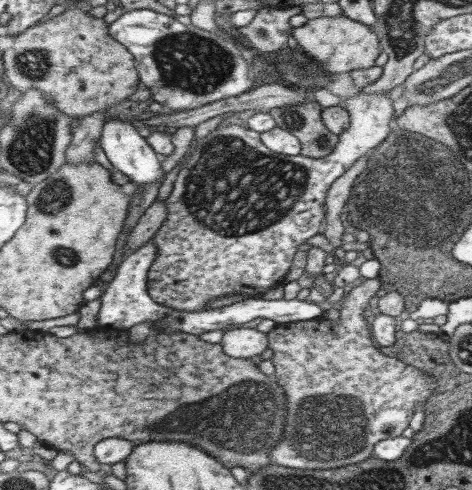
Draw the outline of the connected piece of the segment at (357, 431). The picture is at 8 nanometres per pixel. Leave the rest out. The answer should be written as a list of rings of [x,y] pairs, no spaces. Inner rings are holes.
[[[379,277],[366,279],[354,287],[341,300],[340,320],[314,318],[300,322],[278,323],[268,332],[268,348],[272,349],[270,361],[274,363],[273,378],[286,393],[286,428],[284,438],[268,450],[270,462],[288,468],[326,470],[356,464],[371,457],[378,441],[401,435],[409,426],[413,407],[421,401],[428,402],[436,394],[436,380],[427,377],[420,369],[396,357],[382,354],[370,340],[364,309],[370,308],[372,296],[382,292]],[[300,426],[300,432],[294,428]]]

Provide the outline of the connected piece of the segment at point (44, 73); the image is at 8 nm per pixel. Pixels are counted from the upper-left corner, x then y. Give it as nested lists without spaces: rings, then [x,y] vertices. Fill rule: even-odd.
[[[78,8],[29,26],[12,40],[4,56],[4,79],[9,86],[21,93],[40,90],[52,107],[72,119],[120,106],[141,82],[134,56],[111,38],[108,22]]]

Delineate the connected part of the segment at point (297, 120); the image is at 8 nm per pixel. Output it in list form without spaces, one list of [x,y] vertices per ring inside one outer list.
[[[315,99],[304,100],[301,104],[292,106],[282,106],[281,108],[272,108],[268,114],[274,118],[276,126],[285,128],[298,138],[301,144],[301,154],[305,157],[324,158],[332,152],[334,145],[338,143],[339,135],[330,132],[322,120],[322,106]]]

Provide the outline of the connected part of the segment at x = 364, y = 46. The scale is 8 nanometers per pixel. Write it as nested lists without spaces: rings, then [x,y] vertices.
[[[346,15],[308,19],[306,24],[292,28],[298,47],[321,65],[329,74],[351,73],[358,68],[375,66],[381,54],[381,42],[378,33],[370,25],[348,18]]]

